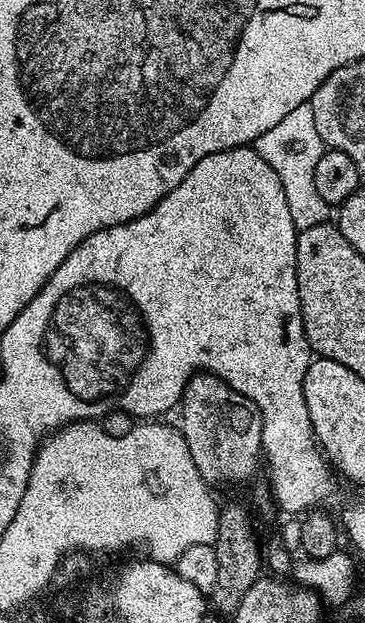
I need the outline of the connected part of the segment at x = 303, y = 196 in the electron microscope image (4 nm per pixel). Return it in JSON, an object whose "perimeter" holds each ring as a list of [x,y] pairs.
{"perimeter":[[[310,102],[297,105],[297,109],[293,109],[293,113],[285,113],[285,117],[281,117],[281,121],[277,121],[277,125],[273,125],[273,129],[269,129],[269,133],[261,133],[261,137],[255,140],[253,146],[255,152],[261,157],[265,157],[269,169],[273,169],[273,173],[277,173],[277,177],[281,177],[281,189],[285,189],[285,201],[289,205],[289,214],[293,216],[296,232],[313,229],[313,225],[328,222],[329,204],[321,201],[321,193],[317,193],[317,184],[313,178],[313,173],[317,170],[317,161],[321,161],[323,156],[325,144],[321,133],[317,133],[317,121],[313,121],[313,109]]]}

